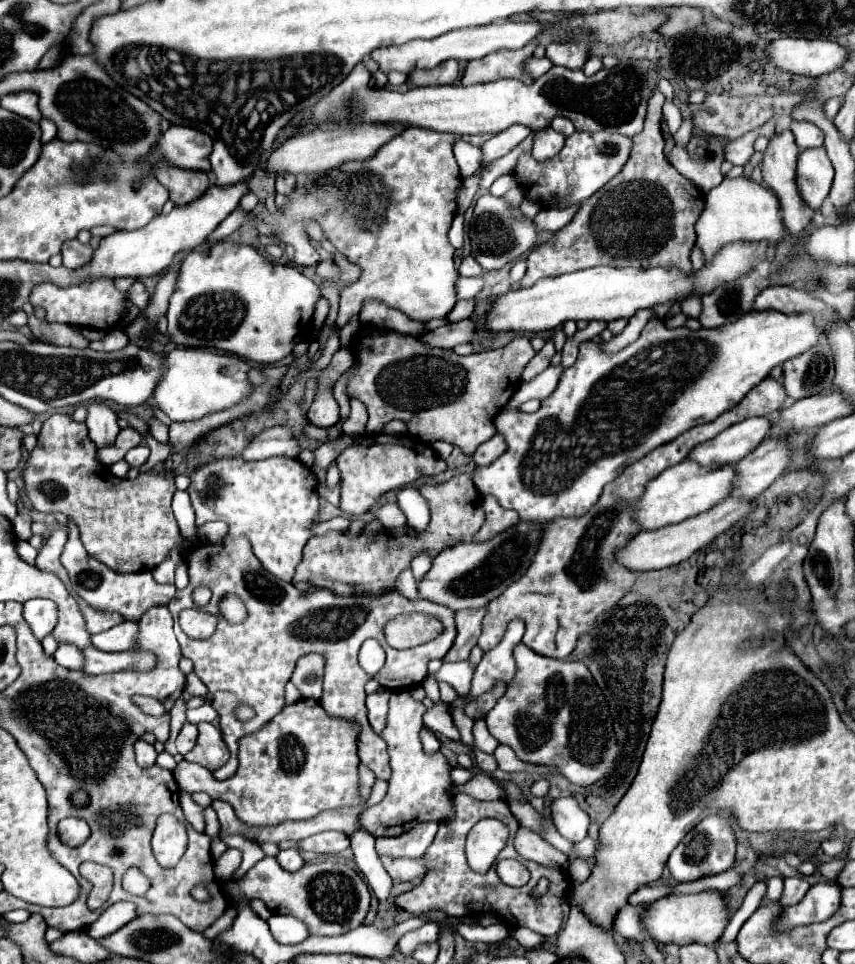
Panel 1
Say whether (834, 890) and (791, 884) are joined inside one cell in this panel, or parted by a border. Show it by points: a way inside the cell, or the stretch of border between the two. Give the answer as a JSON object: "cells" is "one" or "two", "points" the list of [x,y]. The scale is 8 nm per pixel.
{"cells":"two","points":[[785,906],[791,907],[796,905],[796,903],[799,903],[801,900],[803,900],[804,895],[808,893],[811,886]]}

